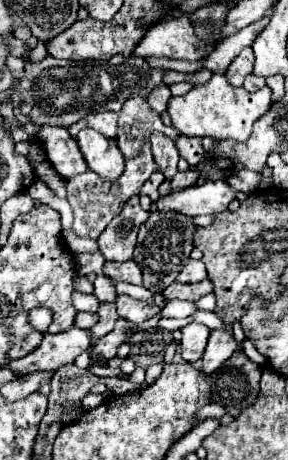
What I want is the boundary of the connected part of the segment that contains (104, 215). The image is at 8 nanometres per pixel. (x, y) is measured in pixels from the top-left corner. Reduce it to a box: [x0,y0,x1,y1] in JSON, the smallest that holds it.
[68,94,164,240]

